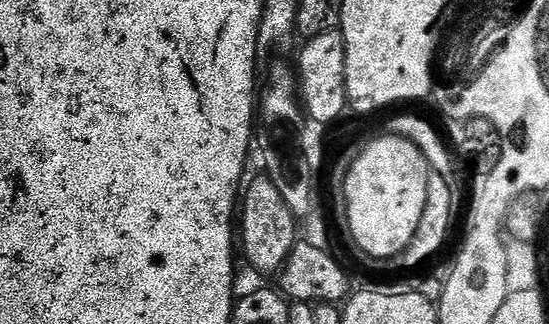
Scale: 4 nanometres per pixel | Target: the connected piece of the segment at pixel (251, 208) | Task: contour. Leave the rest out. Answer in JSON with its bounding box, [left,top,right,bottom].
[240,175,300,274]

